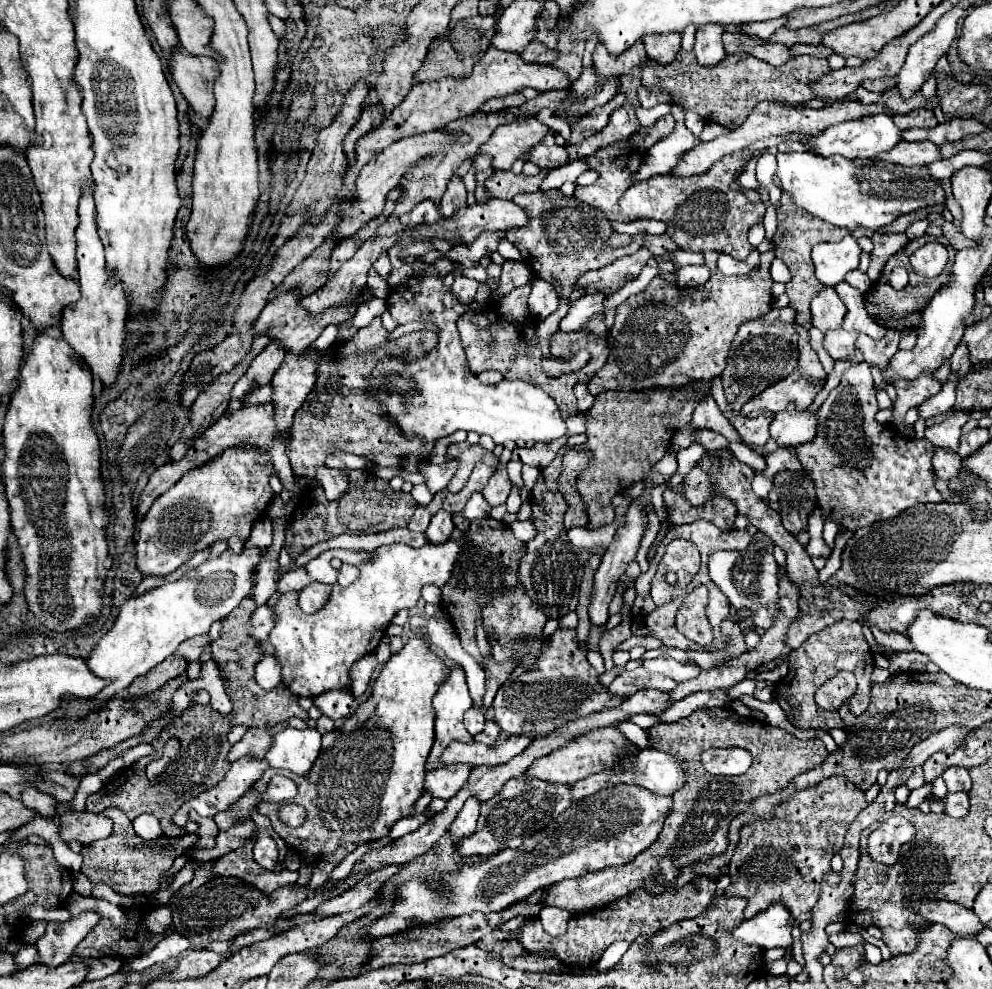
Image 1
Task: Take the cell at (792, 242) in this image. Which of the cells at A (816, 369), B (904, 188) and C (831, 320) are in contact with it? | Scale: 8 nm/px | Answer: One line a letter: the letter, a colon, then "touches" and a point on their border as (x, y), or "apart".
A: touches (801, 325)
B: touches (813, 214)
C: touches (810, 304)

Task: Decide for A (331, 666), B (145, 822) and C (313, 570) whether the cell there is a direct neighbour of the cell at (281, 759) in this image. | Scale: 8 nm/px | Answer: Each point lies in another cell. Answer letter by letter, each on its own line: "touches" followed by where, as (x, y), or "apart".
A: apart
B: apart
C: apart

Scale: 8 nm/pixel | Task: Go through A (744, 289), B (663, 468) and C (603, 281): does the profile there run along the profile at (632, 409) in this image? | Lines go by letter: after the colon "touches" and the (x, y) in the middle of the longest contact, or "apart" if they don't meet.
A: touches (635, 389)
B: touches (660, 459)
C: apart

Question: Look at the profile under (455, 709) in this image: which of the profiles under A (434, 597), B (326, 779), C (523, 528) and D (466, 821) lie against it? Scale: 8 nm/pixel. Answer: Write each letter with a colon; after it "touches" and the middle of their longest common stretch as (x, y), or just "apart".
A: apart
B: touches (434, 715)
C: apart
D: apart

